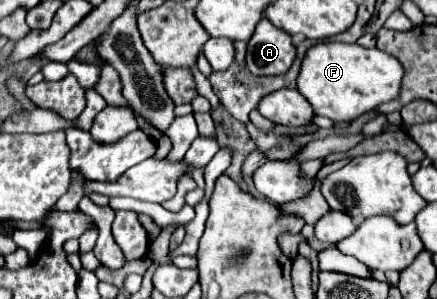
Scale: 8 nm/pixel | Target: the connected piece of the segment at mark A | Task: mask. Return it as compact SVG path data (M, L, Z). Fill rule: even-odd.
M262 18L248 40L246 50L246 68L256 76L274 76L284 74L296 58L296 48L292 38L274 28L270 20Z

